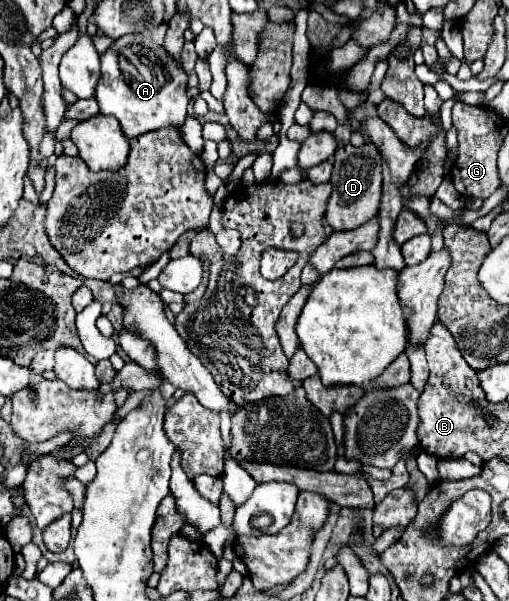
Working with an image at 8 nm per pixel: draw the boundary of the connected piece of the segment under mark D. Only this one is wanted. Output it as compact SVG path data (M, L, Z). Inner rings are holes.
M351 144L337 148L333 164L333 194L327 204L325 220L333 230L355 230L357 226L367 224L375 214L381 198L381 156L377 154L375 144L363 144L353 148Z

